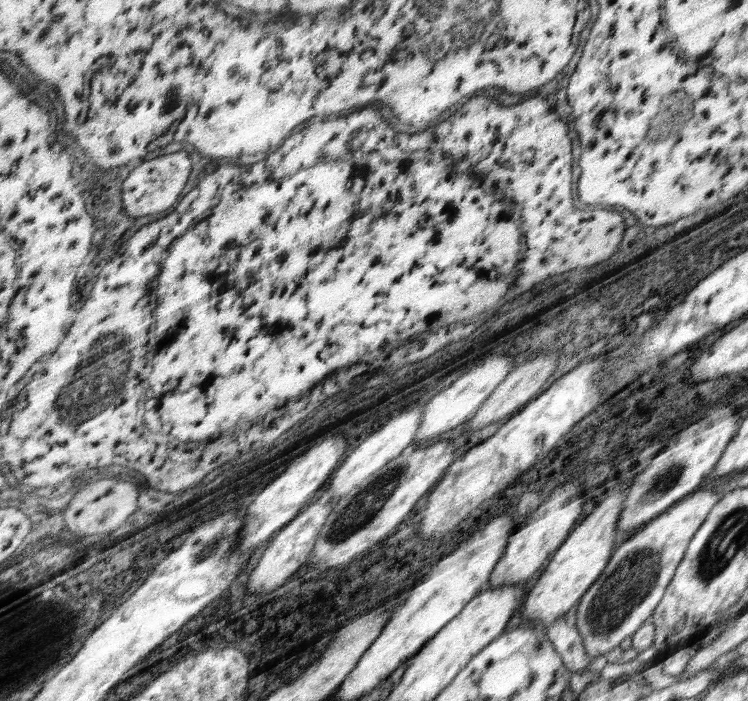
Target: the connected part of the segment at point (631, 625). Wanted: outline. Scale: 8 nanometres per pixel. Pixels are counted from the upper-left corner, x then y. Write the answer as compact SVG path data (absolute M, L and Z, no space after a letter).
M698 490L685 501L654 518L624 541L613 560L581 598L575 626L590 660L616 649L622 640L633 636L650 619L664 598L690 539L722 498L716 490Z

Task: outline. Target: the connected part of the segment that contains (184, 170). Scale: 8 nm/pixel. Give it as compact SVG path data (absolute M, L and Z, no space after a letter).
M186 152L166 154L160 158L142 162L138 168L134 168L132 176L124 184L124 202L130 216L138 218L138 216L148 216L148 214L156 214L170 208L182 194L182 188L188 182L190 170L192 170L192 160Z

